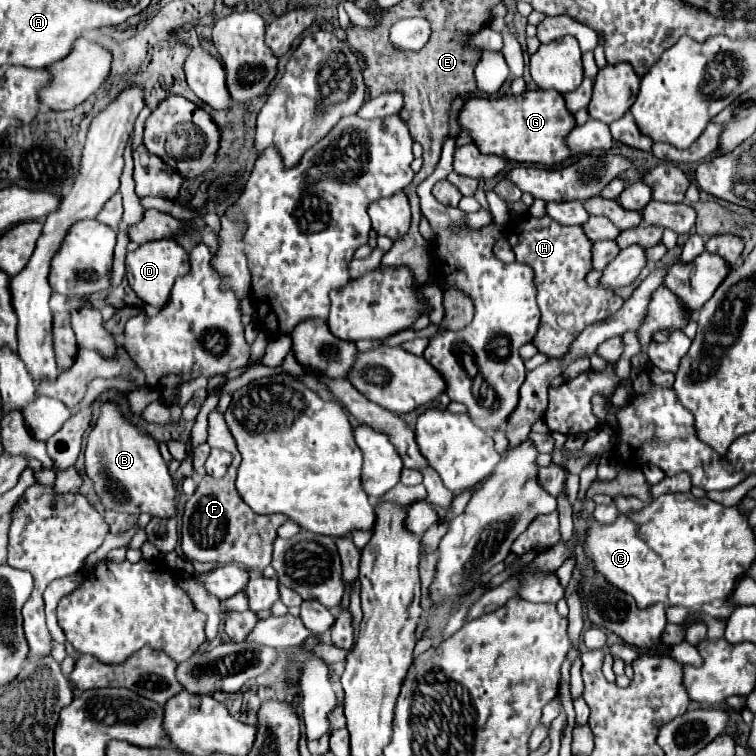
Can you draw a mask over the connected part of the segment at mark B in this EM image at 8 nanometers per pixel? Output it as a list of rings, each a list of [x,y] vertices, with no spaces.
[[[104,404],[100,410],[100,416],[96,424],[92,426],[86,442],[86,474],[94,480],[96,494],[100,496],[102,504],[114,512],[126,512],[126,514],[150,514],[156,518],[172,518],[176,516],[176,486],[172,476],[168,474],[168,466],[160,456],[158,444],[144,432],[136,430],[132,424],[126,422],[126,418],[116,410],[114,404]]]

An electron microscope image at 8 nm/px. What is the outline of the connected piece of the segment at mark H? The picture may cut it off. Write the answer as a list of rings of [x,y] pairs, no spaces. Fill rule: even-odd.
[[[526,216],[506,232],[506,240],[512,246],[516,260],[534,270],[538,306],[542,312],[534,344],[546,356],[564,360],[572,342],[586,326],[612,316],[622,306],[624,300],[614,292],[606,292],[604,288],[590,288],[586,284],[586,274],[592,270],[594,242],[584,234],[582,226],[560,226],[550,216]]]

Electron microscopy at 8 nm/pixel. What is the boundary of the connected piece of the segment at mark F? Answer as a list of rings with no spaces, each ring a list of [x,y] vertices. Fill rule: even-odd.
[[[210,412],[208,416],[207,443],[211,448],[230,450],[234,456],[234,462],[224,478],[216,480],[206,476],[198,484],[192,498],[186,502],[184,514],[182,514],[182,552],[190,560],[220,562],[220,564],[236,562],[246,566],[248,570],[262,572],[272,560],[272,540],[276,538],[276,528],[284,524],[288,518],[284,514],[258,516],[240,498],[234,486],[234,480],[236,480],[236,472],[242,456],[236,448],[236,440],[232,438],[232,432],[224,422],[224,416],[218,412]]]

